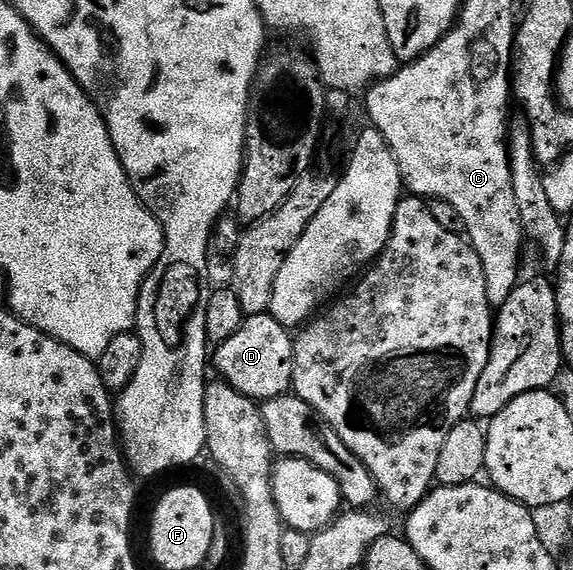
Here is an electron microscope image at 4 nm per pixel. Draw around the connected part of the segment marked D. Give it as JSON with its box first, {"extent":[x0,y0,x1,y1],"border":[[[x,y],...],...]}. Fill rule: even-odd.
{"extent":[214,314,295,402],"border":[[[270,314],[247,316],[241,330],[214,349],[214,371],[216,368],[226,384],[250,400],[262,402],[286,396],[295,383],[295,342],[289,329]]]}

